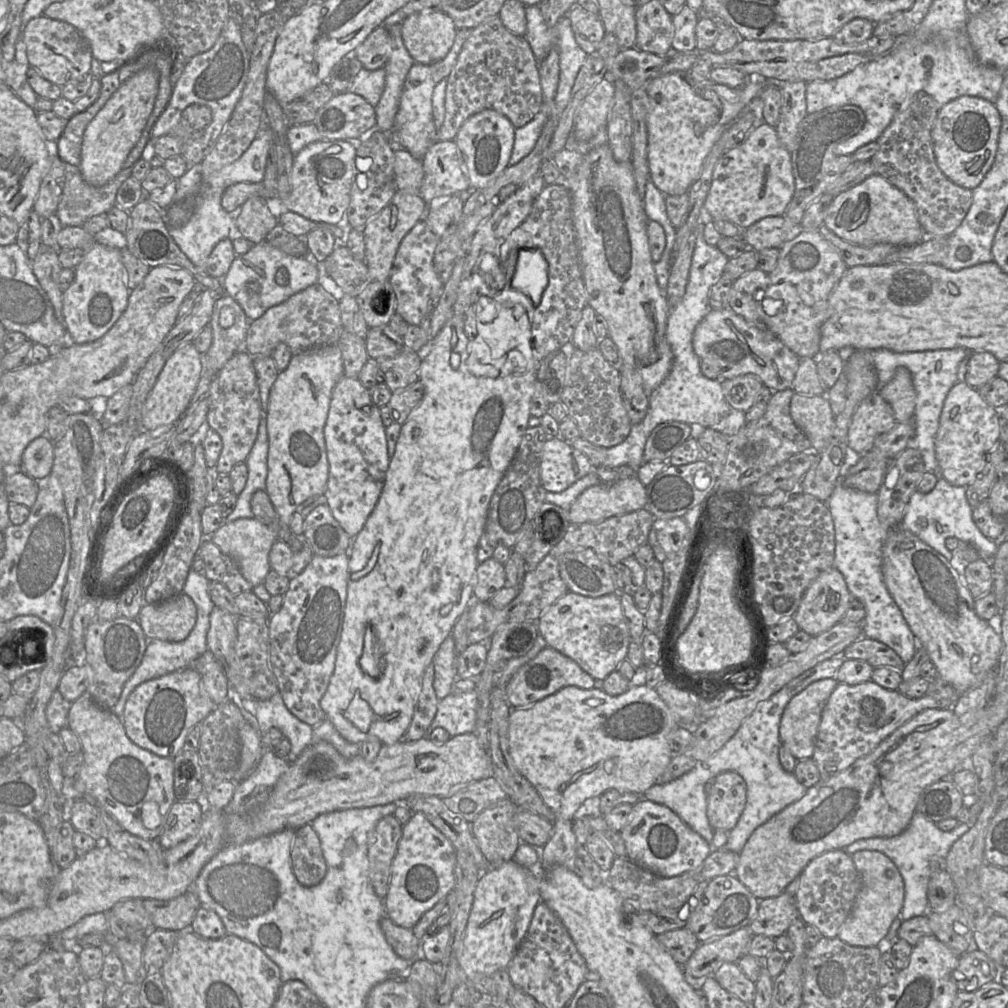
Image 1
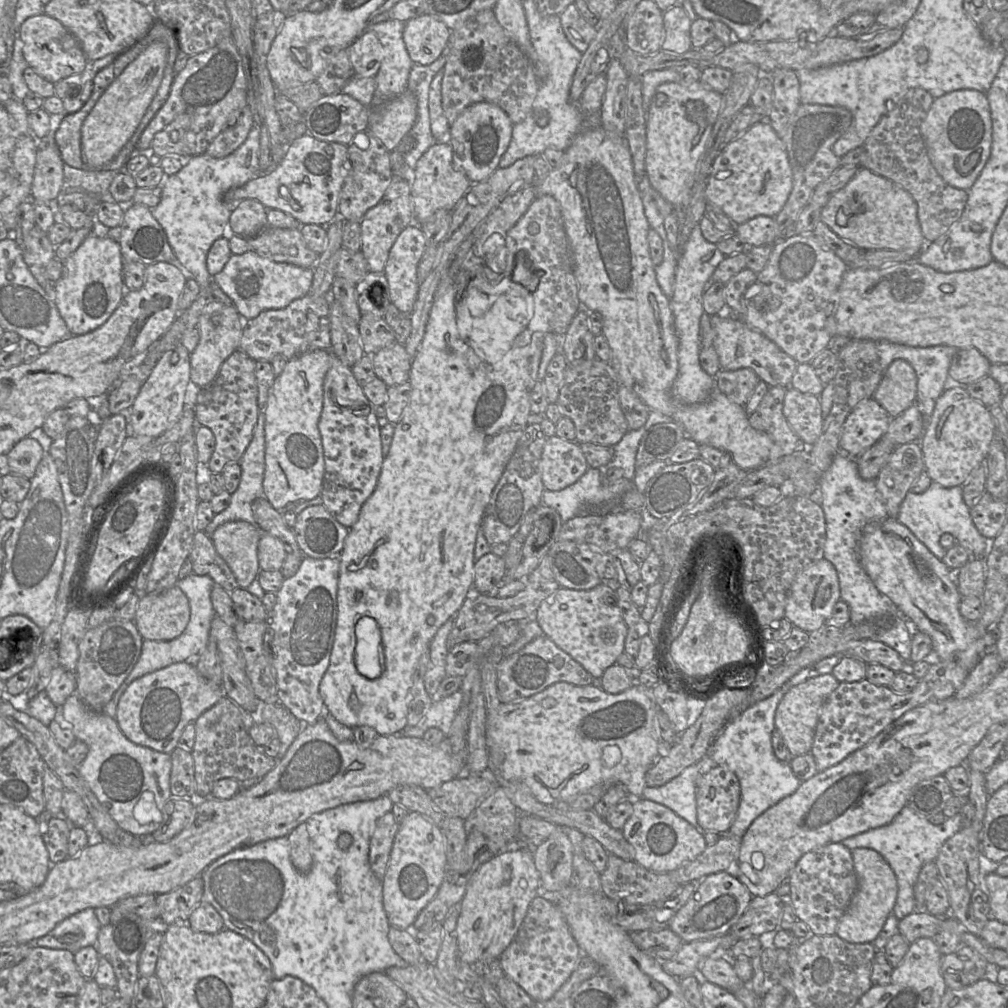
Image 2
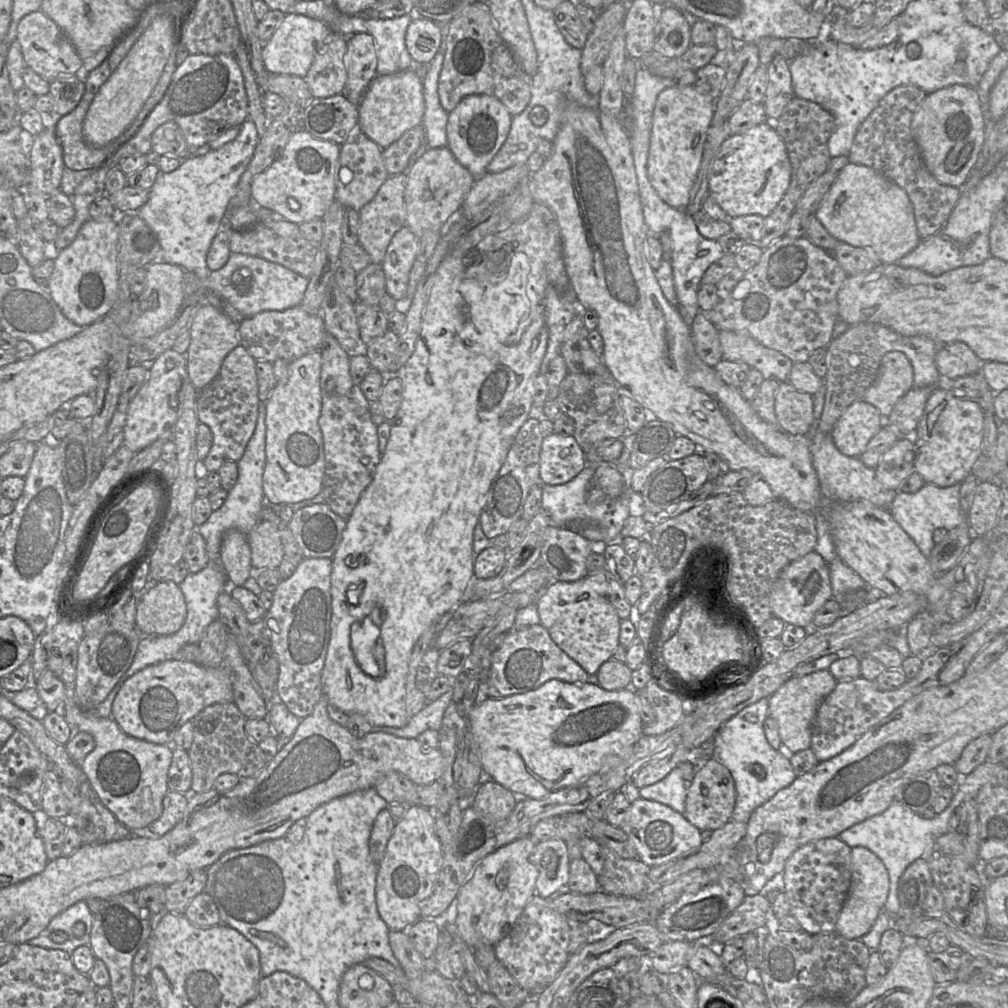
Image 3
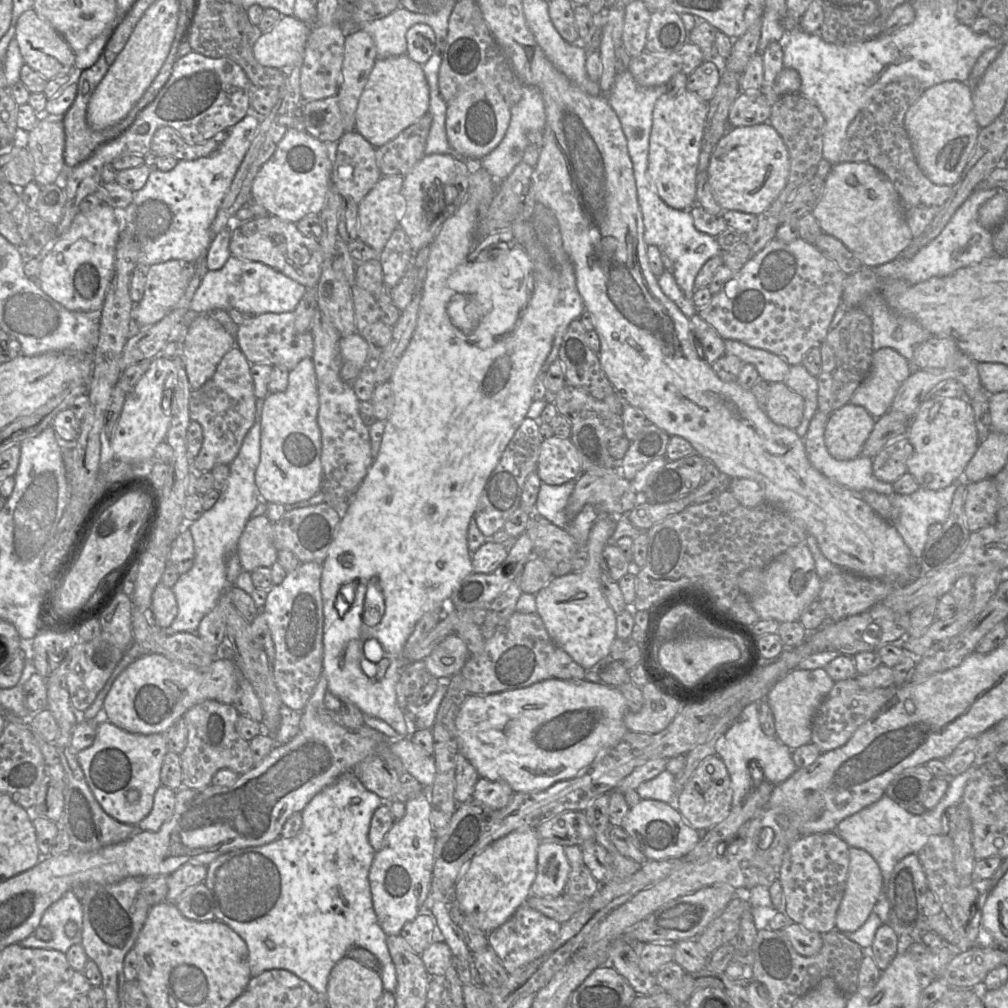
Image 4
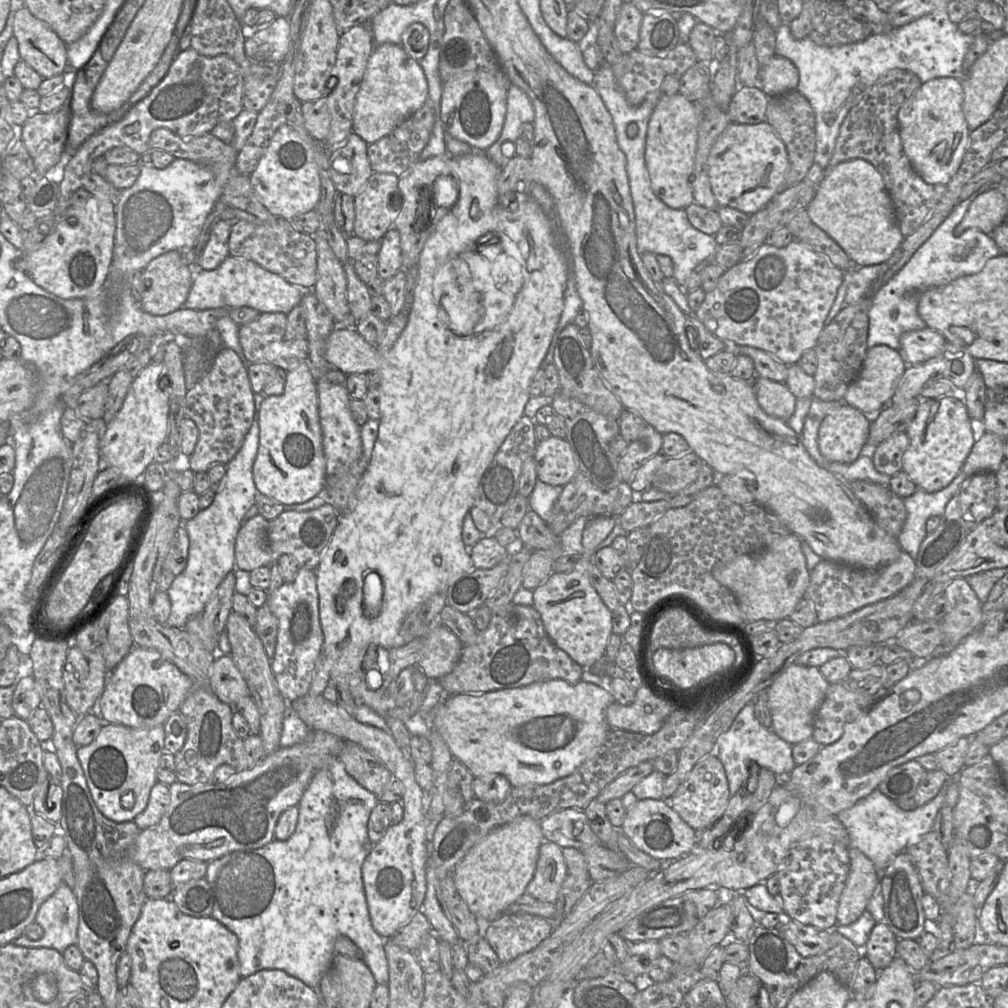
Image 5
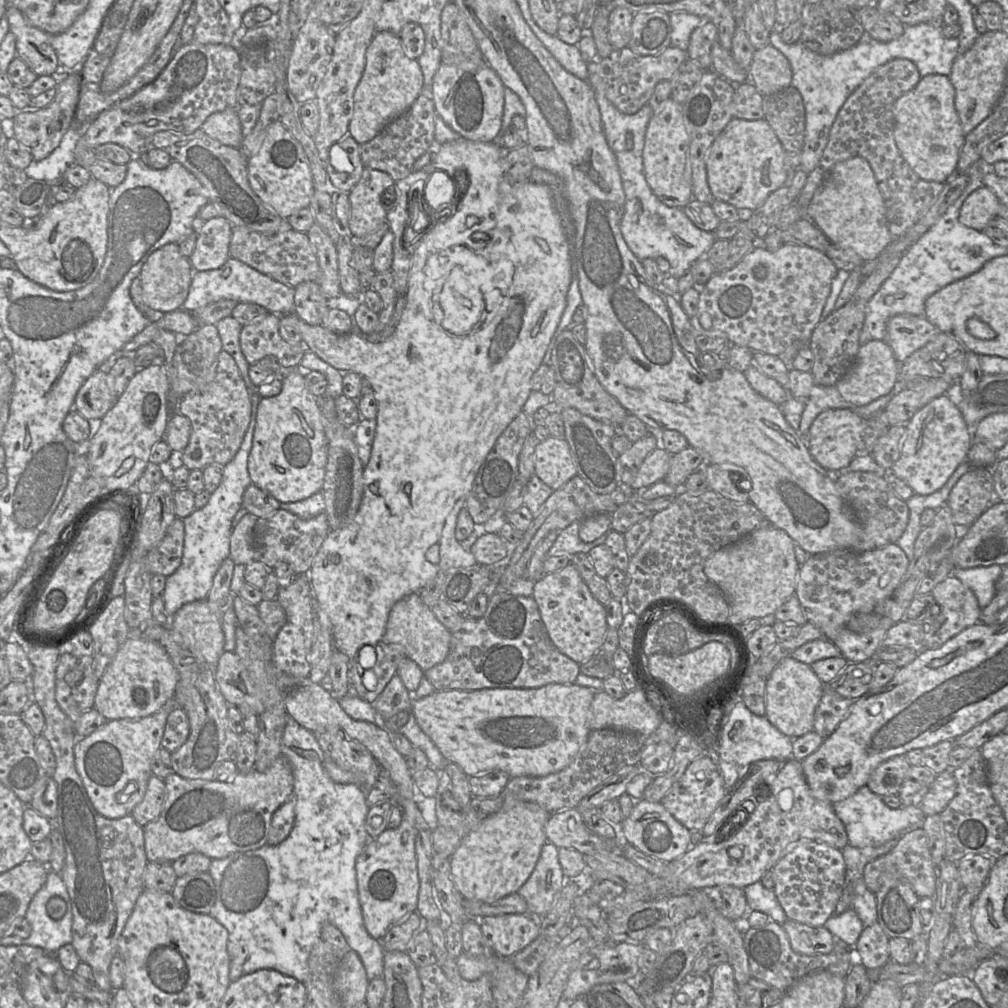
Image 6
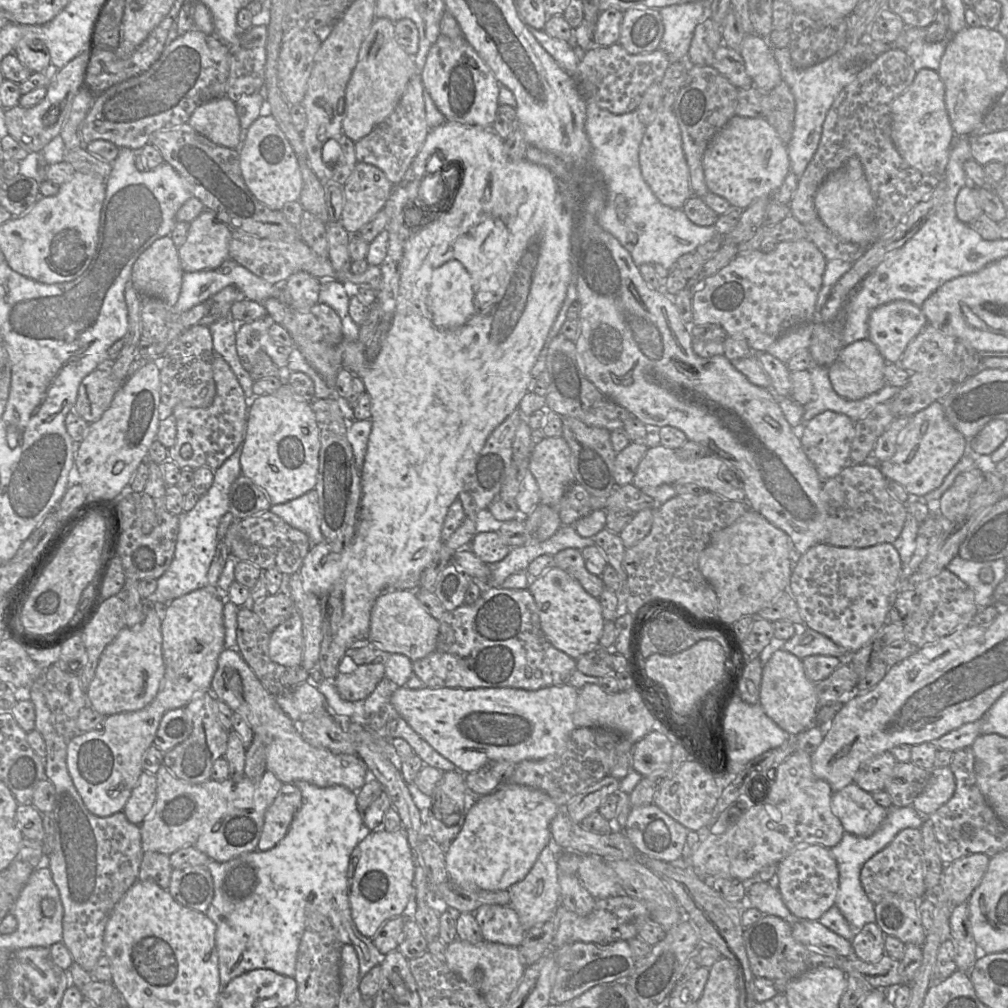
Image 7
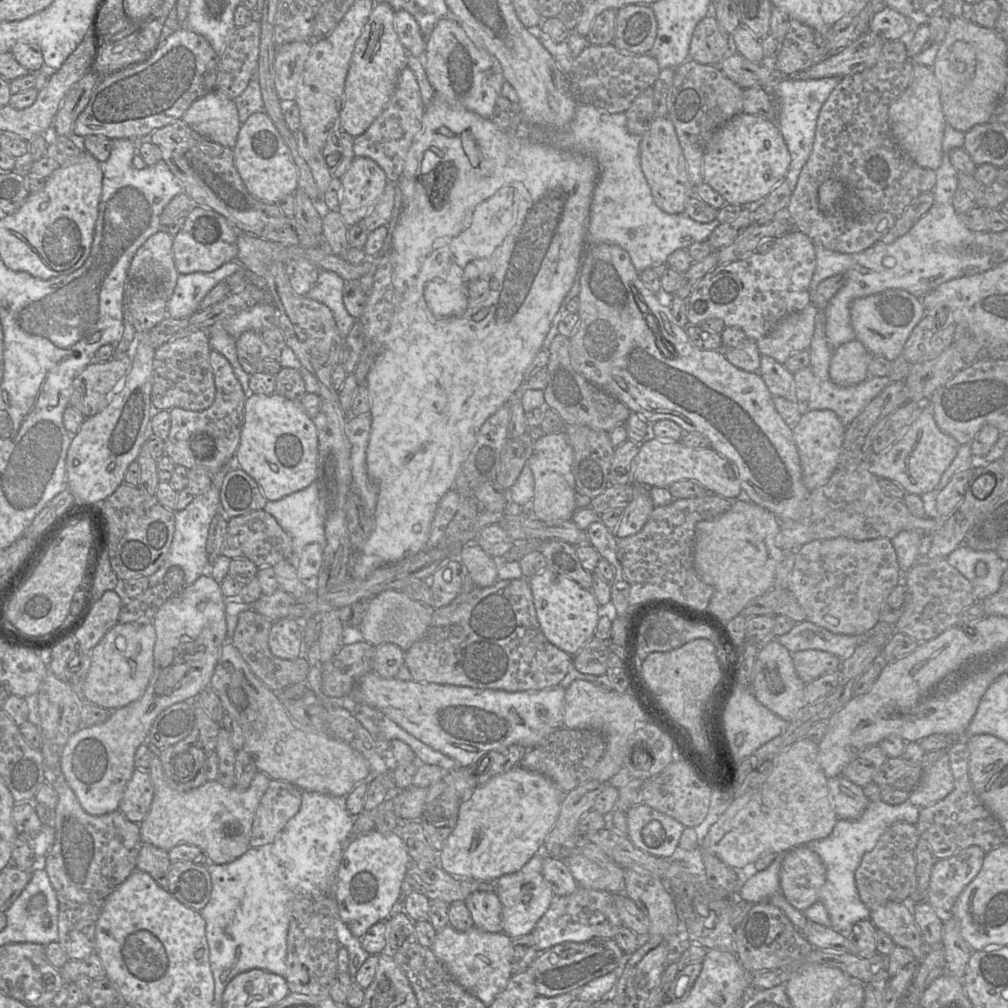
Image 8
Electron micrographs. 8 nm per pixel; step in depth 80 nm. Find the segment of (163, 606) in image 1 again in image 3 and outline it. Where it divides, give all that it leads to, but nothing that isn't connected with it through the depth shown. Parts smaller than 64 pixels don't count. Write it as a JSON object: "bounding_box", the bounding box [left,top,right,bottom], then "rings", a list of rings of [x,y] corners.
{"bounding_box":[135,579,187,636],"rings":[[[165,579],[148,584],[148,588],[138,595],[135,625],[142,636],[171,635],[177,632],[185,622],[187,607],[184,595],[175,582]]]}

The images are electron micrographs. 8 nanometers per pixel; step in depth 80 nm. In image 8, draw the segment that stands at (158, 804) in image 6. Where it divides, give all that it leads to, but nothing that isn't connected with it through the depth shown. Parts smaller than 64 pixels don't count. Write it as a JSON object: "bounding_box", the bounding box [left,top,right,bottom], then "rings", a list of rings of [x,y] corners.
{"bounding_box":[118,769,153,824],"rings":[[[135,769],[126,784],[118,810],[129,821],[140,824],[151,808],[153,796],[149,771]]]}

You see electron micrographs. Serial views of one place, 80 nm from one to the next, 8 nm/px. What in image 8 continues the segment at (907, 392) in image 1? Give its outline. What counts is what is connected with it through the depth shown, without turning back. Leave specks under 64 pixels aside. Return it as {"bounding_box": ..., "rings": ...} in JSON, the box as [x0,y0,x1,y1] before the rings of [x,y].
{"bounding_box":[830,340,872,387],"rings":[[[852,340],[834,350],[830,364],[830,379],[838,386],[848,387],[868,379],[872,354],[858,340]]]}

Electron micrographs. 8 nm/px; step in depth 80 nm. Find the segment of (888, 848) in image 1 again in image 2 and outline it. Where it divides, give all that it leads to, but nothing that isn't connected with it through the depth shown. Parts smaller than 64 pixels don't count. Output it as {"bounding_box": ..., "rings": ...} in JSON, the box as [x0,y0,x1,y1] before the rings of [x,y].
{"bounding_box":[842,804,963,920],"rings":[[[907,804],[890,823],[846,838],[842,843],[850,850],[874,849],[889,863],[898,883],[898,894],[892,913],[900,920],[917,909],[914,885],[921,868],[926,863],[935,861],[944,842],[962,828],[963,819],[960,813],[947,817],[940,825],[934,825],[927,817],[919,814]]]}

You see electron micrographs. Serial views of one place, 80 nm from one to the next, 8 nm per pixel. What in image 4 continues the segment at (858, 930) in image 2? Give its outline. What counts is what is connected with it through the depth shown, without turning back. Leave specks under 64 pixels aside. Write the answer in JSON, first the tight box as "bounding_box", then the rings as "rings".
{"bounding_box":[836,847,884,933],"rings":[[[849,847],[848,876],[836,914],[836,929],[842,933],[858,930],[873,912],[884,889],[883,876],[875,859],[863,849]]]}

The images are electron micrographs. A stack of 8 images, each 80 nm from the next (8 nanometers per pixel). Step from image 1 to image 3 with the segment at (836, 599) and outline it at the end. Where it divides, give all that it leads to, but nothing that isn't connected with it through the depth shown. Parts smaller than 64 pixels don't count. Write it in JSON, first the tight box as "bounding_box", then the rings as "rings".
{"bounding_box":[770,551,833,629],"rings":[[[811,551],[805,556],[791,562],[781,571],[770,592],[770,607],[773,617],[780,618],[786,624],[811,629],[815,613],[825,604],[825,602],[832,598],[833,592],[830,584],[829,567],[826,561],[818,553]]]}

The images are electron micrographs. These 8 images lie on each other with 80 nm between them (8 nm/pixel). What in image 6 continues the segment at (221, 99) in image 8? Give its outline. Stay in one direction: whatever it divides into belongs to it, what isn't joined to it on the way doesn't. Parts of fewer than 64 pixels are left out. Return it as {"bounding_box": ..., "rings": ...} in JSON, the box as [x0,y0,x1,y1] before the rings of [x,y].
{"bounding_box":[201,108,243,149],"rings":[[[233,108],[211,114],[201,126],[201,130],[223,145],[238,149],[243,140],[241,124],[236,109]]]}

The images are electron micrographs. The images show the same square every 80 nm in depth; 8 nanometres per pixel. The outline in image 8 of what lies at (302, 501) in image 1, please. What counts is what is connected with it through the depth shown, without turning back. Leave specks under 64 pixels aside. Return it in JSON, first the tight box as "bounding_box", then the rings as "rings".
{"bounding_box":[235,393,318,501],"rings":[[[249,393],[245,399],[244,423],[235,454],[238,468],[260,487],[268,501],[279,500],[302,490],[316,480],[318,439],[313,420],[299,401],[276,393]]]}

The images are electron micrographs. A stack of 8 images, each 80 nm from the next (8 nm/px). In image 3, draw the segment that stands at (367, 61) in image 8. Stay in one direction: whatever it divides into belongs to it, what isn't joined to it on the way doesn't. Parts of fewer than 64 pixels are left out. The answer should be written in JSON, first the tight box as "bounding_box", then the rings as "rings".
{"bounding_box":[358,68,424,149],"rings":[[[413,68],[392,75],[377,75],[358,105],[358,126],[381,149],[385,149],[406,131],[422,124],[424,112],[423,81]]]}

